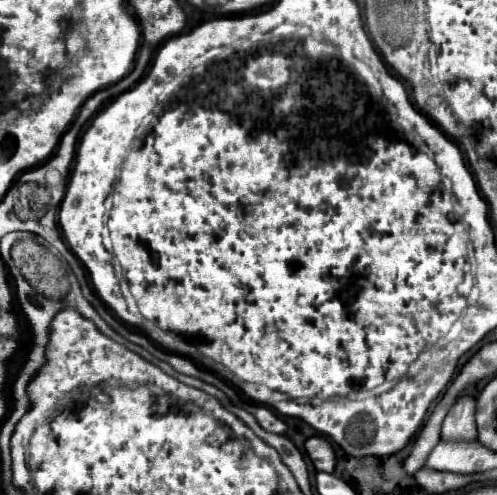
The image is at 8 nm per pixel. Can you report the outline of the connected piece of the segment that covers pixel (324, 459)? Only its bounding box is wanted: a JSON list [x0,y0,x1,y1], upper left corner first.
[304,436,336,474]

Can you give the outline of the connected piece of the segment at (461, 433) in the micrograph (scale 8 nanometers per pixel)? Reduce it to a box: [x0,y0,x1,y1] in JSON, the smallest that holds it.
[442,396,476,442]

